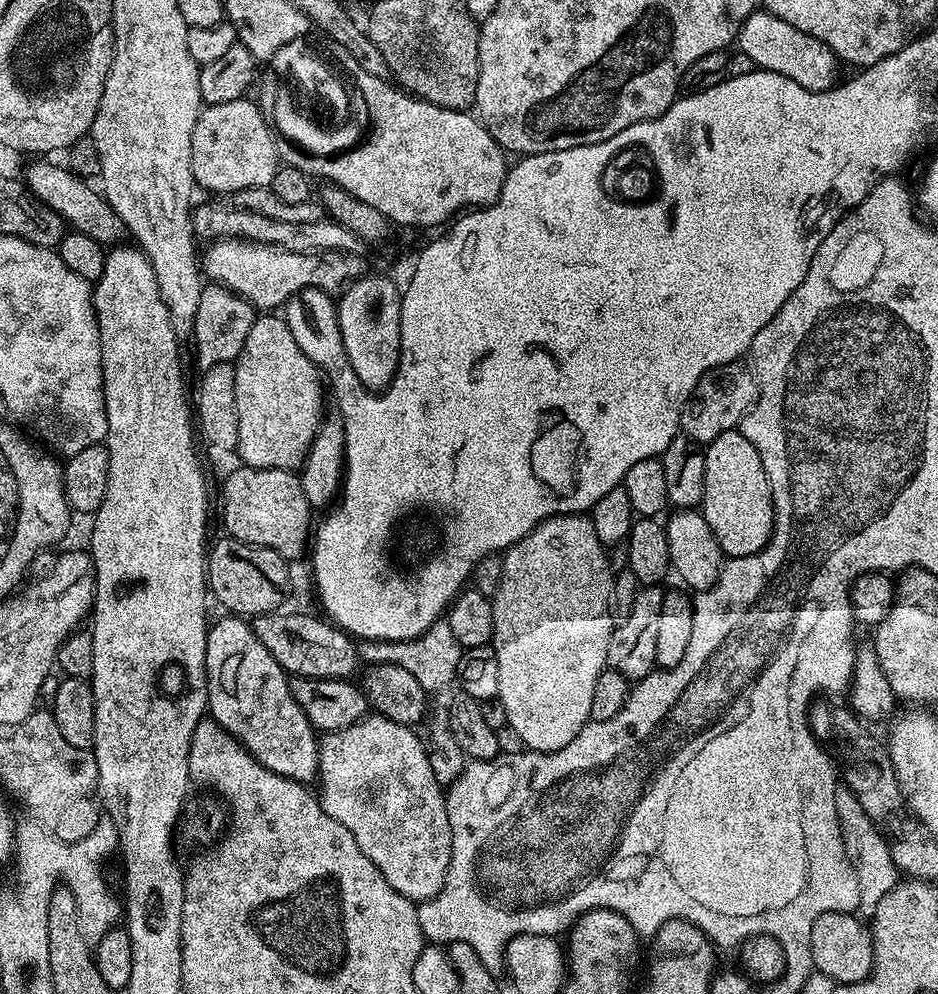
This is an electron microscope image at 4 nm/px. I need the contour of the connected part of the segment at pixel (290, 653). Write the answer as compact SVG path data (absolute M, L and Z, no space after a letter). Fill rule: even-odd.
M277 610L251 621L252 633L258 637L266 650L274 654L274 662L282 666L289 677L305 676L315 680L348 680L362 664L357 644L343 628L319 615L307 616L304 612Z

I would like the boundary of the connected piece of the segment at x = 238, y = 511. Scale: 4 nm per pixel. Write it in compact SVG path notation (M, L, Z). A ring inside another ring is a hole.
M236 466L224 480L224 528L233 540L269 548L284 560L295 562L309 551L312 515L314 509L302 494L302 482L295 471Z

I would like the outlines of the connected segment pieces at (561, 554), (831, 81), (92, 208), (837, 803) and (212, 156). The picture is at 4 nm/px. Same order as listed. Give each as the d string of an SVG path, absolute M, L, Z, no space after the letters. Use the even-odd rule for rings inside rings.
M584 514L571 516L550 516L526 538L503 553L501 559L501 580L497 586L496 595L491 597L494 610L494 634L490 647L498 658L498 699L502 706L506 706L506 718L508 726L513 727L515 733L519 733L525 749L534 752L557 752L562 750L581 732L585 724L589 723L592 714L592 699L594 690L598 686L598 674L602 674L608 667L606 650L610 646L610 634L614 627L612 613L612 581L614 568L608 565L608 556L605 545L600 544L598 535L595 534L591 519Z
M767 10L754 11L745 18L740 27L738 48L756 63L757 69L794 78L798 86L806 86L806 90L811 92L825 92L837 83L838 61L830 46L790 26L790 22L782 22L782 18L770 14Z
M36 158L32 165L25 170L22 175L23 183L29 192L36 196L42 202L46 202L46 206L50 206L50 210L54 210L60 216L63 216L65 225L69 229L81 232L82 234L90 234L90 238L94 238L100 244L105 246L116 246L121 243L120 239L125 239L126 229L122 218L118 218L118 214L114 214L114 210L104 199L99 191L96 192L91 188L92 184L87 179L77 176L67 166L59 168L56 164L51 164L51 159Z
M837 787L834 794L834 810L838 813L838 826L842 830L846 858L854 870L854 878L858 878L859 911L864 912L865 917L871 918L878 902L882 902L882 898L886 898L886 894L890 894L890 890L898 882L898 873L888 849L889 841L873 824L866 810L862 810L862 802L851 788Z
M252 98L201 107L192 139L192 178L199 187L201 184L208 192L229 192L229 194L235 194L247 188L266 188L271 185L274 174L281 164L278 140L274 135L273 125L265 109L263 112Z

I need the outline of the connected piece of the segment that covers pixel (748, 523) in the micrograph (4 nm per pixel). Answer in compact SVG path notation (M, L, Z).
M738 430L718 434L704 448L706 478L702 513L725 557L749 556L762 551L772 536L772 491L758 458L758 450Z

